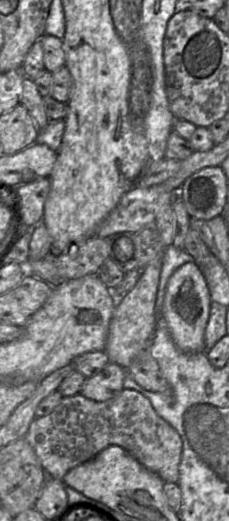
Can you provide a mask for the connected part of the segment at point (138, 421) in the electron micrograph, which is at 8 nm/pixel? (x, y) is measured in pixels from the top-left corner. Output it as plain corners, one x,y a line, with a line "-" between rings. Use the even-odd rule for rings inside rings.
124,388
117,397
102,402
88,399
80,393
73,396
64,396
61,402
55,407
55,409
51,413
43,417
35,417
35,419
31,422
30,427
24,438
34,449
47,475
59,480
63,480
64,476
71,469
94,458
98,453
100,453
103,449
110,445
118,445
127,450
144,467
157,473
164,480
164,482
178,483
179,480
179,464
183,448
182,439
176,429
173,428
167,421
165,421
156,413
149,399
136,390

